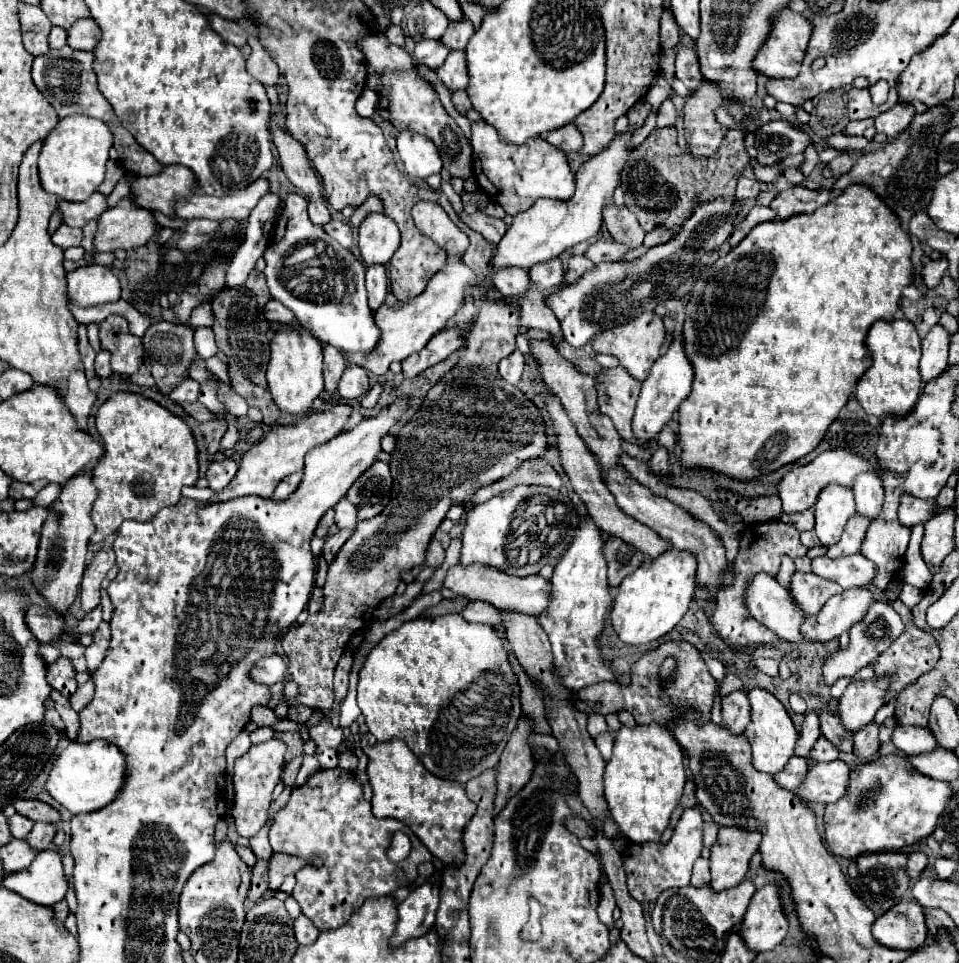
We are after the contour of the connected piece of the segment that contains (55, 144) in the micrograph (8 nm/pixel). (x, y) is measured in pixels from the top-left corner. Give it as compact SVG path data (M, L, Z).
M71 114L67 118L61 118L59 124L43 140L39 152L41 186L47 192L59 196L61 200L69 202L87 200L105 178L109 148L111 148L111 132L107 130L107 126L103 126L103 122L83 114Z

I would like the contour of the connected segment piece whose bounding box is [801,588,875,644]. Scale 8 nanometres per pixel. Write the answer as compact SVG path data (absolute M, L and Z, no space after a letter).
M867 588L845 590L843 594L829 598L819 614L807 616L801 624L803 640L825 644L839 638L867 614L871 602L875 602L875 598Z

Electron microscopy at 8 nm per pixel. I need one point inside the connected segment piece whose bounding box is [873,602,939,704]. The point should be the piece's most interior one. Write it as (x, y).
(914, 652)

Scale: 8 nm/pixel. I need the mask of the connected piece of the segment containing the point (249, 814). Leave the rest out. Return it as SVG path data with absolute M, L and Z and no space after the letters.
M269 740L257 746L251 746L251 750L235 760L235 774L233 774L233 784L235 784L235 796L233 796L233 822L237 828L237 834L243 838L255 836L267 822L267 812L273 800L273 790L279 782L281 766L283 766L283 756L285 756L287 746L283 740Z

